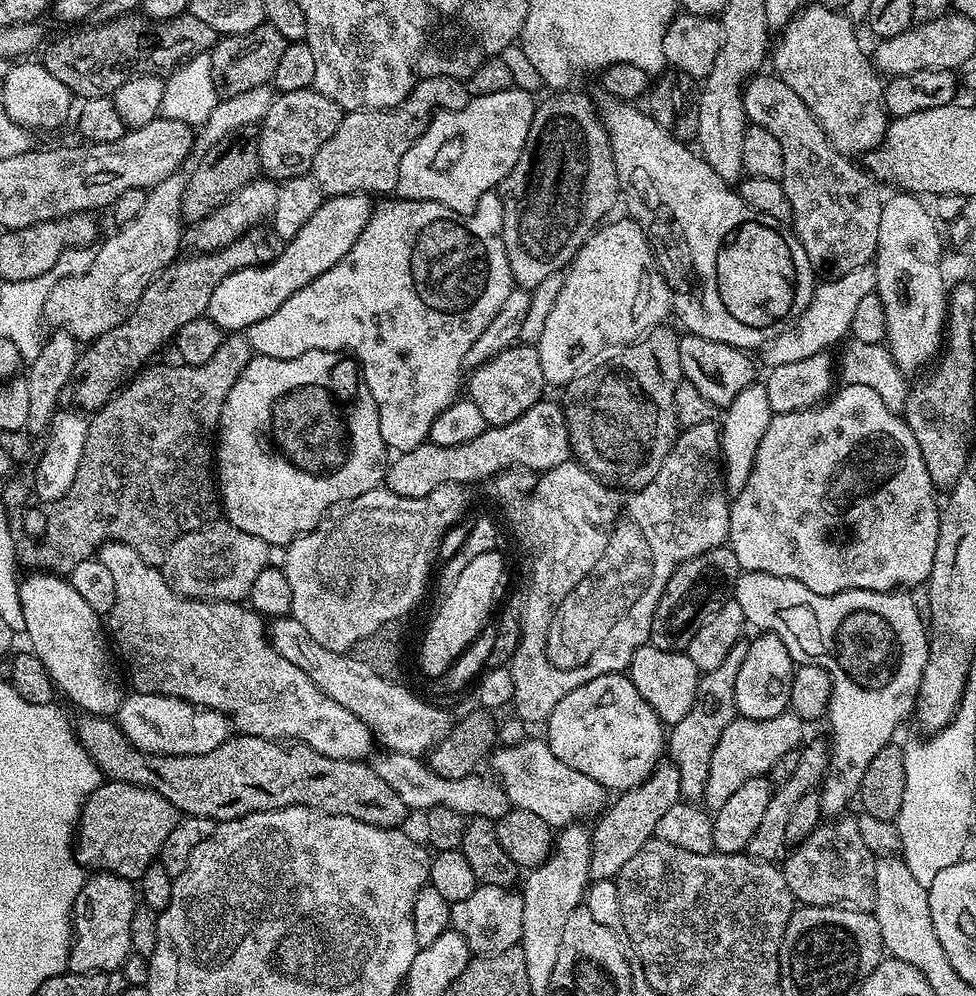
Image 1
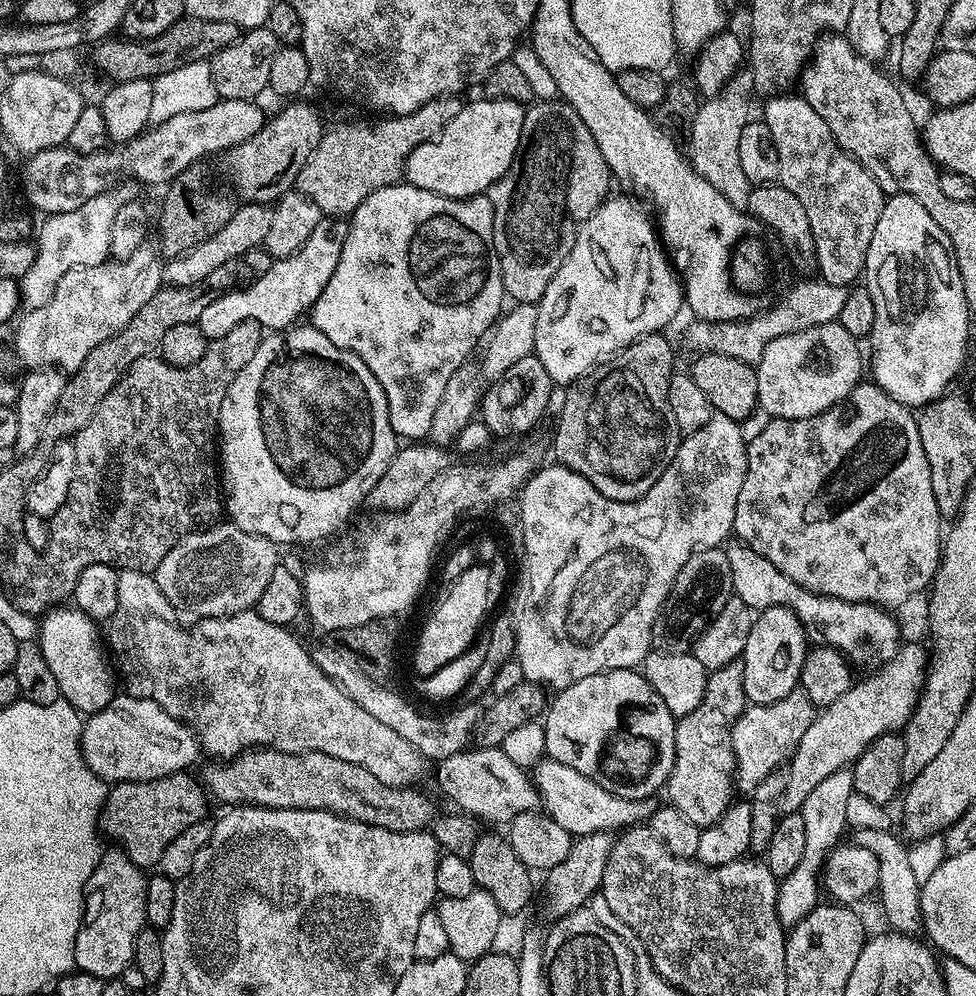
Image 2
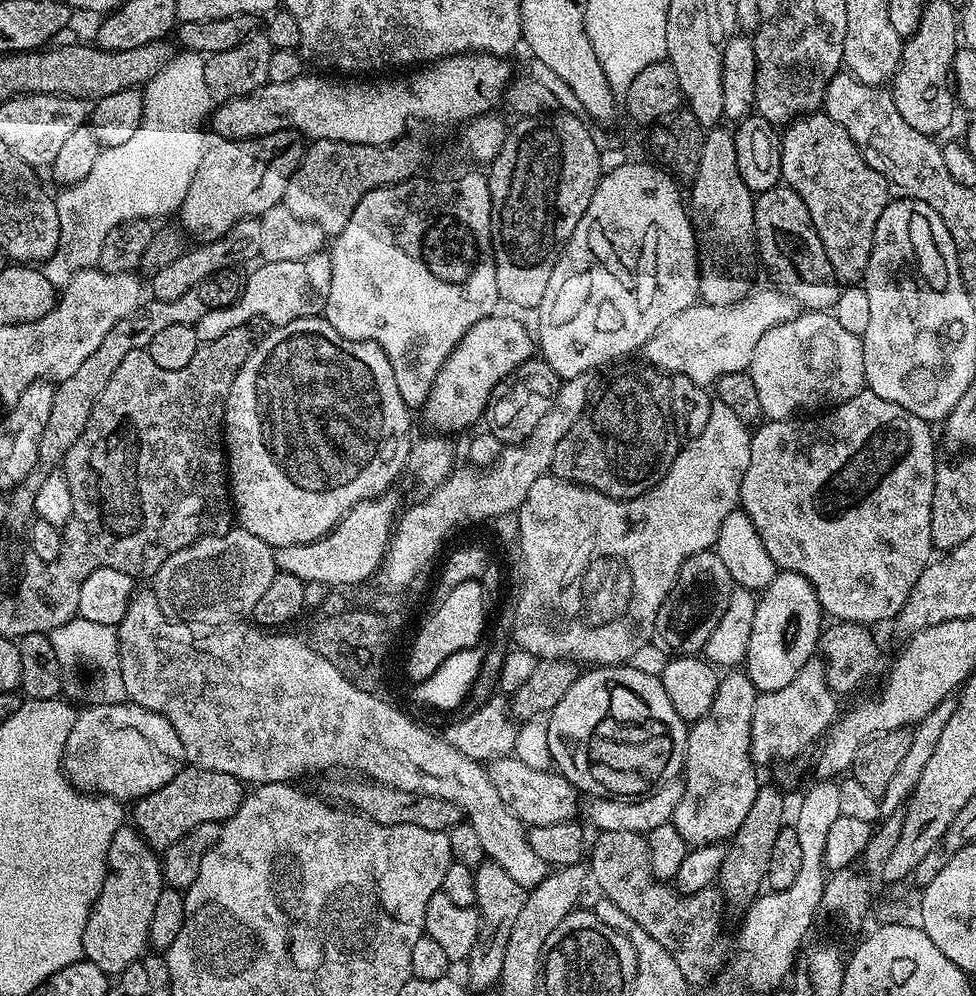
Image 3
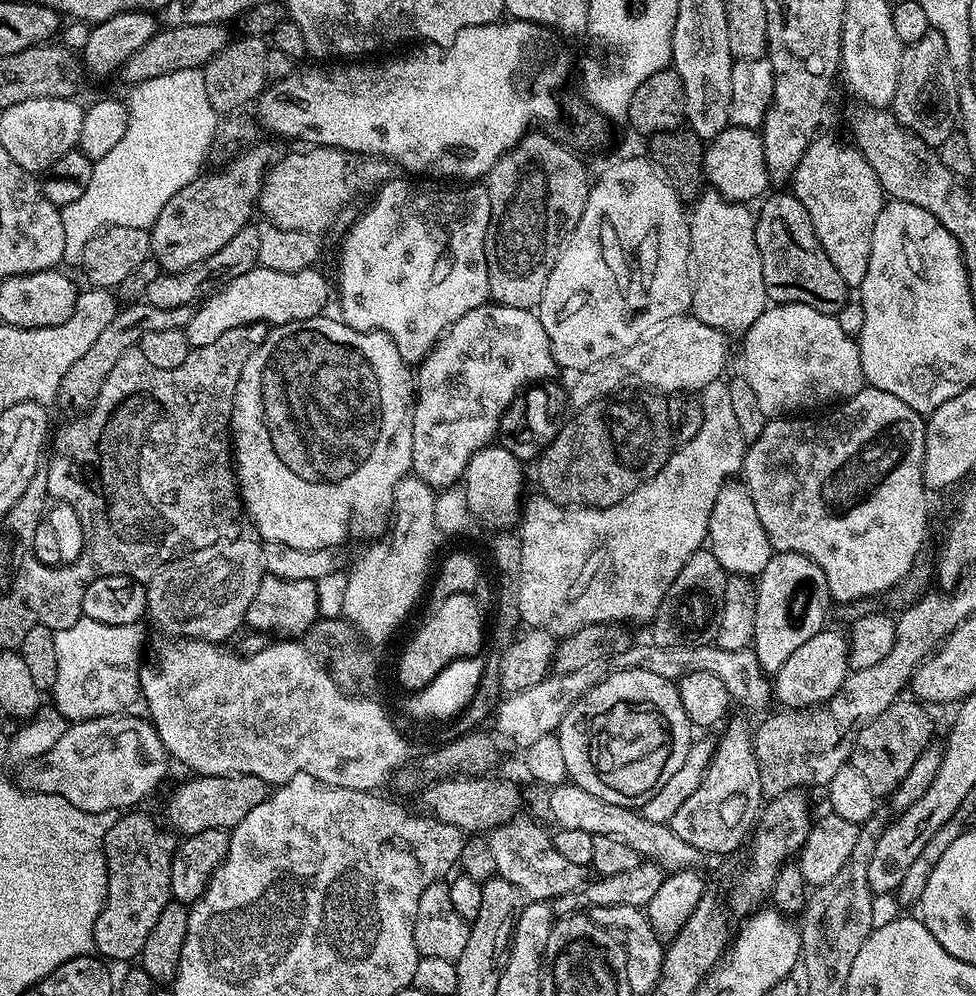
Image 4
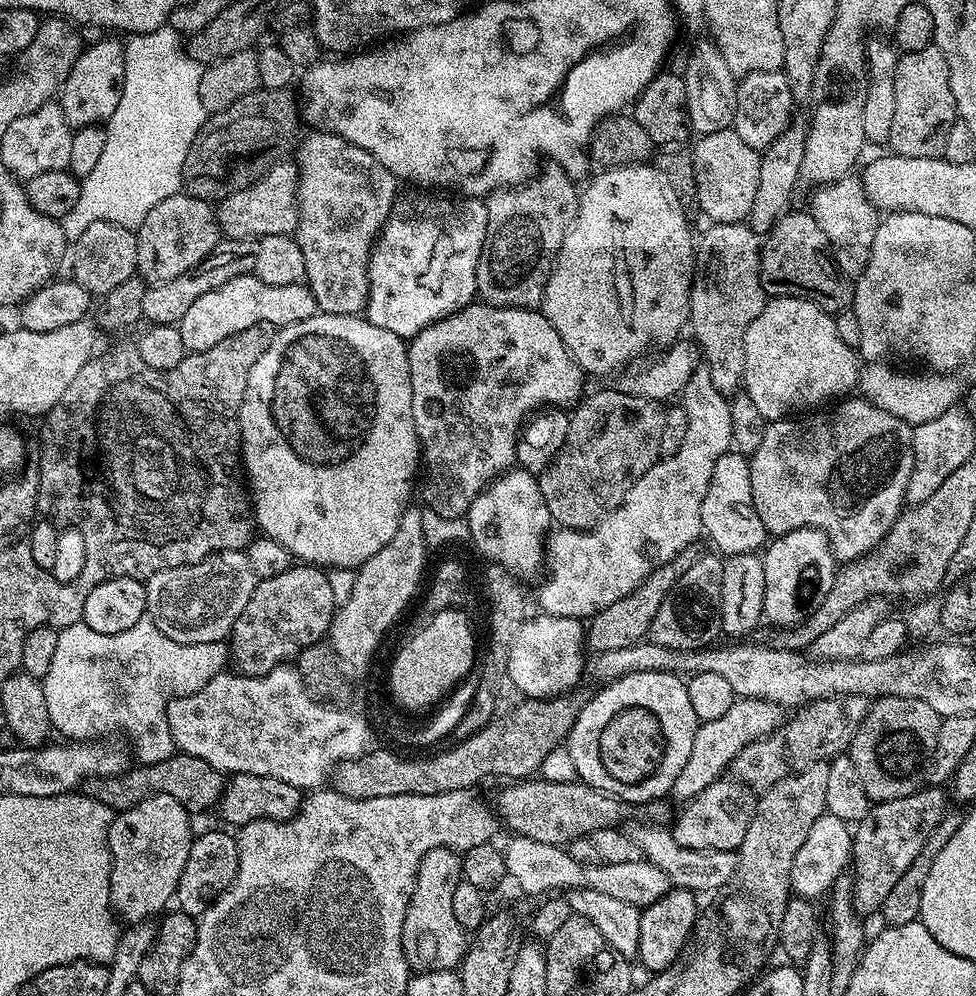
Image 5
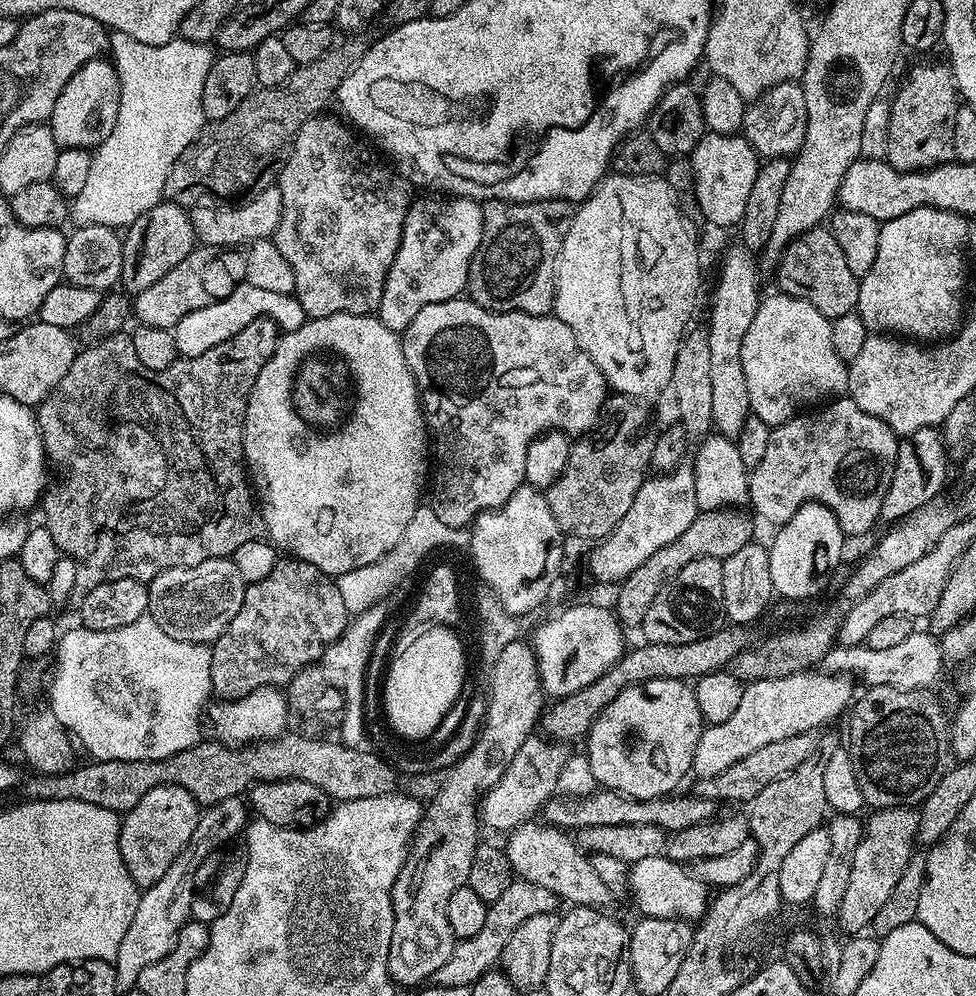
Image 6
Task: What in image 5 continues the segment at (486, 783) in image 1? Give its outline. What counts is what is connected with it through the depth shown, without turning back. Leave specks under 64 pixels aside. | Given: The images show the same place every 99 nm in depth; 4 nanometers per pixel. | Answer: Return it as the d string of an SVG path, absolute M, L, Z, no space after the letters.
M635 822L627 825L626 831L629 838L640 847L643 859L648 860L677 888L685 888L688 892L715 894L720 891L730 878L734 878L734 870L738 866L738 855L730 850L686 850L686 846L678 846L674 842L671 827L663 824L638 824Z

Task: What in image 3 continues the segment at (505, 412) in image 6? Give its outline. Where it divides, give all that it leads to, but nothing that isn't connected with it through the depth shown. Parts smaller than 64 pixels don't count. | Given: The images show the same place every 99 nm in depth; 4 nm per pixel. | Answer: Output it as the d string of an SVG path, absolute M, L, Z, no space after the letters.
M493 314L482 318L482 322L474 322L474 326L466 330L462 342L454 346L442 370L438 370L438 378L434 378L422 409L425 422L432 427L429 429L440 434L453 434L452 432L460 432L471 424L479 425L488 410L488 402L493 399L497 389L533 359L534 336L529 325L527 328L522 321L515 320L512 316L500 315Z

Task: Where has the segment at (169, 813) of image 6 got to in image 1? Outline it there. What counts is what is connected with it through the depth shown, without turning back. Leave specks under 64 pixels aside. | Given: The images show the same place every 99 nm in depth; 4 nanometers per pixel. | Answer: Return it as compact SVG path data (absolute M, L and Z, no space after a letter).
M96 872L85 879L82 890L72 907L72 946L68 950L68 971L78 974L107 974L123 969L128 956L133 955L130 942L130 922L138 907L138 888L133 881L112 872Z

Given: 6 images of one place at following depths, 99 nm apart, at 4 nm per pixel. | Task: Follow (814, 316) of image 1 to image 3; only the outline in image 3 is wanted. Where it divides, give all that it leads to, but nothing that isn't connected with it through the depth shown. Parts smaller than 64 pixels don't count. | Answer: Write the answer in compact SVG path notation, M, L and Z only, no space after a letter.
M767 287L761 292L753 291L737 304L718 308L697 302L674 314L644 344L642 355L648 359L645 361L665 374L685 376L705 386L715 385L726 374L748 371L754 346L758 346L762 334L782 322L790 322L802 311L790 294Z

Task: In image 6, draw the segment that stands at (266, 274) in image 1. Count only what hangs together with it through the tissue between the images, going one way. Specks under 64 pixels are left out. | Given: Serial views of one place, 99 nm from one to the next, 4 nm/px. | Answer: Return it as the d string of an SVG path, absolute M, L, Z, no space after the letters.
M245 282L238 285L226 298L210 306L202 306L202 310L194 310L194 314L186 314L186 318L182 318L182 322L178 322L174 329L176 351L184 358L206 354L206 350L214 350L218 342L234 338L238 330L243 330L245 326L250 326L250 322L263 316L269 316L280 327L281 333L298 330L298 326L302 326L306 319L302 302L298 302L295 295L273 294L271 290L262 290Z

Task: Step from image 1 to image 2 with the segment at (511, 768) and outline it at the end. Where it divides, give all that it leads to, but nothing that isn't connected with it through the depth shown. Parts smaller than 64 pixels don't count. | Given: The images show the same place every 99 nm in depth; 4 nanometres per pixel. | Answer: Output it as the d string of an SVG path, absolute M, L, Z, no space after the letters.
M545 758L535 766L534 783L540 795L543 811L550 818L554 818L554 822L558 822L558 826L562 826L562 830L566 830L573 838L595 832L613 833L615 830L643 825L651 821L658 807L657 801L652 798L647 800L618 798L618 794L610 794L610 790L586 778L586 774L578 774L578 770L562 766L562 762L551 758Z

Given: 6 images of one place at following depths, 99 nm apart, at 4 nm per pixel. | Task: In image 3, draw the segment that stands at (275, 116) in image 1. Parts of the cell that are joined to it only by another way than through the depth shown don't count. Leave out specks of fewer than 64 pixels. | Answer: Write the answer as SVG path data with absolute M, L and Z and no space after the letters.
M279 128L277 132L271 132L265 136L252 136L249 140L226 140L223 138L215 141L217 144L212 144L200 156L200 161L196 164L196 169L190 172L192 181L186 190L186 198L181 202L178 209L179 223L182 225L183 231L189 237L197 236L197 241L207 242L209 240L216 240L220 236L224 236L232 229L239 220L247 220L249 218L259 218L266 210L270 210L276 204L283 201L286 194L286 186L290 186L290 178L294 178L294 174L300 168L300 164L304 161L304 153L306 151L305 137L301 136L299 132L295 132L292 128Z

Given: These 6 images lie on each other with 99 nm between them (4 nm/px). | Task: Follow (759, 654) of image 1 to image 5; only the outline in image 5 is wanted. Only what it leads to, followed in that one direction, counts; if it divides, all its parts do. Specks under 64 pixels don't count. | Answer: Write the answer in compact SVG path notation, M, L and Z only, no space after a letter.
M799 528L775 537L763 549L762 559L766 570L764 620L776 624L772 626L780 630L795 628L810 618L814 610L822 606L836 581L838 561L832 552L832 543L817 528Z

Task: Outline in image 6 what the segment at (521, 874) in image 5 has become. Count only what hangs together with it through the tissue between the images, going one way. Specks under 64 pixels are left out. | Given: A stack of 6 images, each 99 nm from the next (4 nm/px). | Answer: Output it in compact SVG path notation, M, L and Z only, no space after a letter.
M667 854L651 856L635 861L628 874L630 897L636 903L641 917L653 916L667 920L699 922L707 912L710 903L709 885L703 884L695 871L671 860Z

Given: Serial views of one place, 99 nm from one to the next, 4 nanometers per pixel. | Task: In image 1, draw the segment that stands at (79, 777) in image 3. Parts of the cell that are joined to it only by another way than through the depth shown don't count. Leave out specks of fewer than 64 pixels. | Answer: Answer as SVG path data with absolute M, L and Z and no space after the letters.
M133 691L125 695L114 719L136 749L159 756L210 754L210 750L218 750L218 746L222 746L222 742L230 739L234 732L228 717L221 712L200 708L188 700L163 696L157 692L146 694Z

